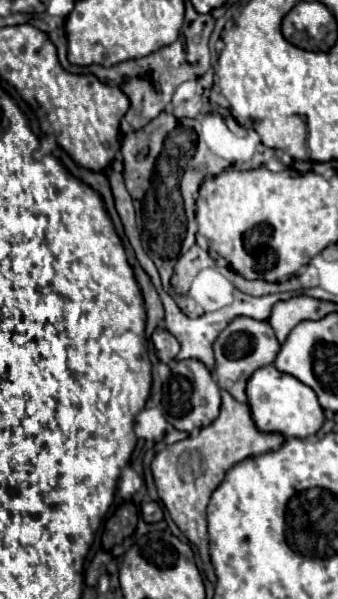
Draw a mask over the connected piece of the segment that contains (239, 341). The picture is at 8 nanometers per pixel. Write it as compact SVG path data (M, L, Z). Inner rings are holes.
M248 317L234 319L214 343L214 357L254 357L258 353L258 367L274 363L280 343L266 321Z

